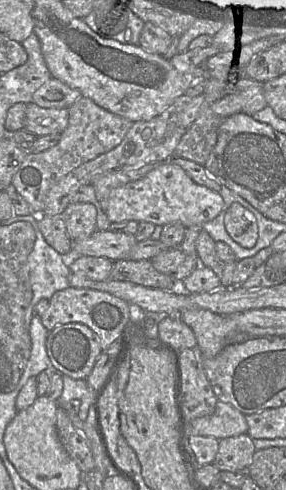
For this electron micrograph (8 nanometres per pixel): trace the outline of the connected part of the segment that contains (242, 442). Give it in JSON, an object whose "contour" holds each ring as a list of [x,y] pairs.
{"contour":[[[246,433],[219,440],[212,464],[222,471],[239,471],[248,468],[256,451],[252,438]]]}

